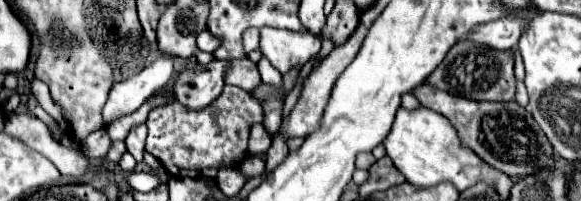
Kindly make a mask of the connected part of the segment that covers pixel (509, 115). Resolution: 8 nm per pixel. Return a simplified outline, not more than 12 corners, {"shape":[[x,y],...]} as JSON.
{"shape":[[427,83],[411,91],[445,115],[481,161],[515,177],[551,167],[531,113]]}

